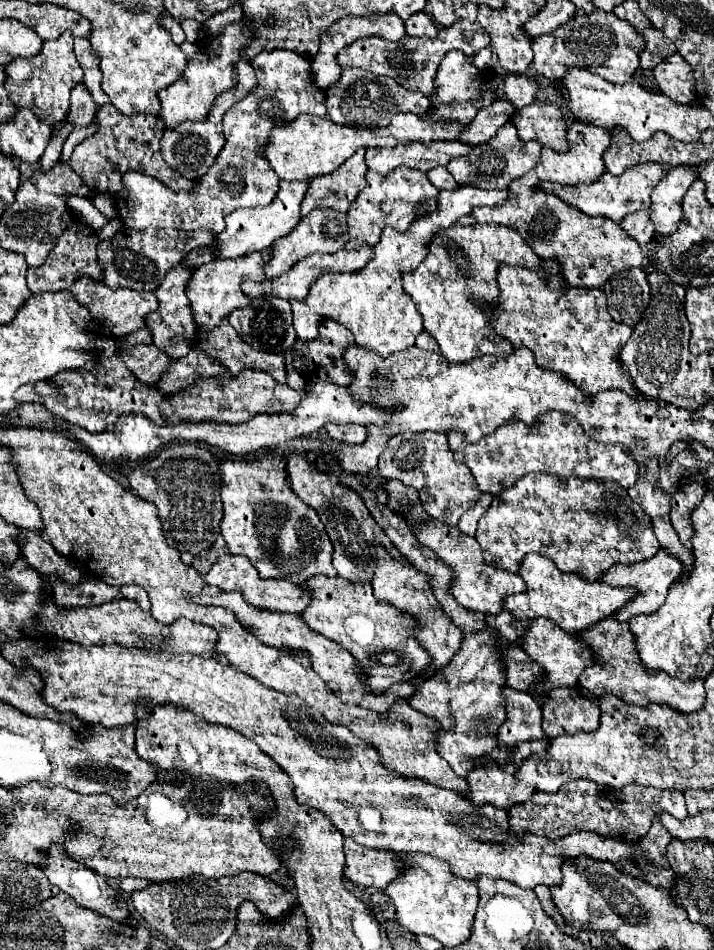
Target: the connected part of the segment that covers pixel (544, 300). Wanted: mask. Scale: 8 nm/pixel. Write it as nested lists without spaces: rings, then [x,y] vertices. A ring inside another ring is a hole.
[[[544,260],[544,270],[500,266],[500,274],[496,278],[500,298],[496,306],[488,306],[488,314],[492,314],[494,320],[494,332],[514,346],[528,346],[540,368],[560,370],[588,396],[614,388],[628,392],[630,396],[638,396],[618,362],[618,354],[624,342],[628,342],[632,328],[612,320],[606,310],[606,296],[600,288],[584,290],[568,286],[566,292],[548,288],[548,278],[558,272],[562,274],[556,260]]]

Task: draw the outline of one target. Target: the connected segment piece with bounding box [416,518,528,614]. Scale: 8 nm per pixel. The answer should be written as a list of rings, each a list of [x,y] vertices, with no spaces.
[[[430,518],[426,524],[416,524],[416,538],[420,544],[432,548],[454,570],[456,580],[452,580],[452,594],[468,610],[476,610],[482,614],[498,614],[500,608],[504,608],[504,604],[500,602],[504,596],[528,590],[526,582],[520,576],[486,564],[476,538],[460,532],[458,526],[448,526],[440,520]]]

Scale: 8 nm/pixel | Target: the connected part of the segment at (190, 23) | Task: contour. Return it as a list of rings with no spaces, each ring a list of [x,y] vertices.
[[[186,20],[186,22],[182,22],[180,26],[182,26],[184,34],[186,34],[186,40],[190,40],[190,42],[196,42],[196,40],[198,40],[198,34],[200,34],[202,24],[198,24],[198,22],[194,22],[194,20]]]

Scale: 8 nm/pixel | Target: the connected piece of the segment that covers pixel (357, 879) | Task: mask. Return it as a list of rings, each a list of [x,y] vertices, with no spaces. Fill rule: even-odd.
[[[352,838],[344,840],[344,852],[346,852],[346,864],[344,864],[346,878],[356,886],[364,888],[388,886],[388,882],[400,876],[406,866],[396,852],[372,850],[352,842]]]

